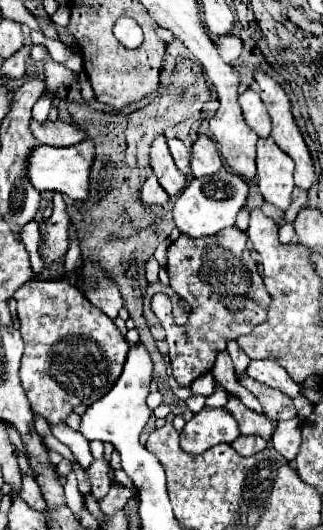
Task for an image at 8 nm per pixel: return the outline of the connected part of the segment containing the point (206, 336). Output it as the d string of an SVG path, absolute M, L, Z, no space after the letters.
M227 227L213 237L199 239L181 235L169 245L167 257L169 285L191 305L191 317L185 325L175 325L171 301L165 293L153 295L151 311L167 333L173 377L179 385L191 385L197 377L213 369L217 353L225 351L229 339L249 335L253 327L267 319L269 303L273 299L257 273L257 265L247 247L247 237L237 227Z

